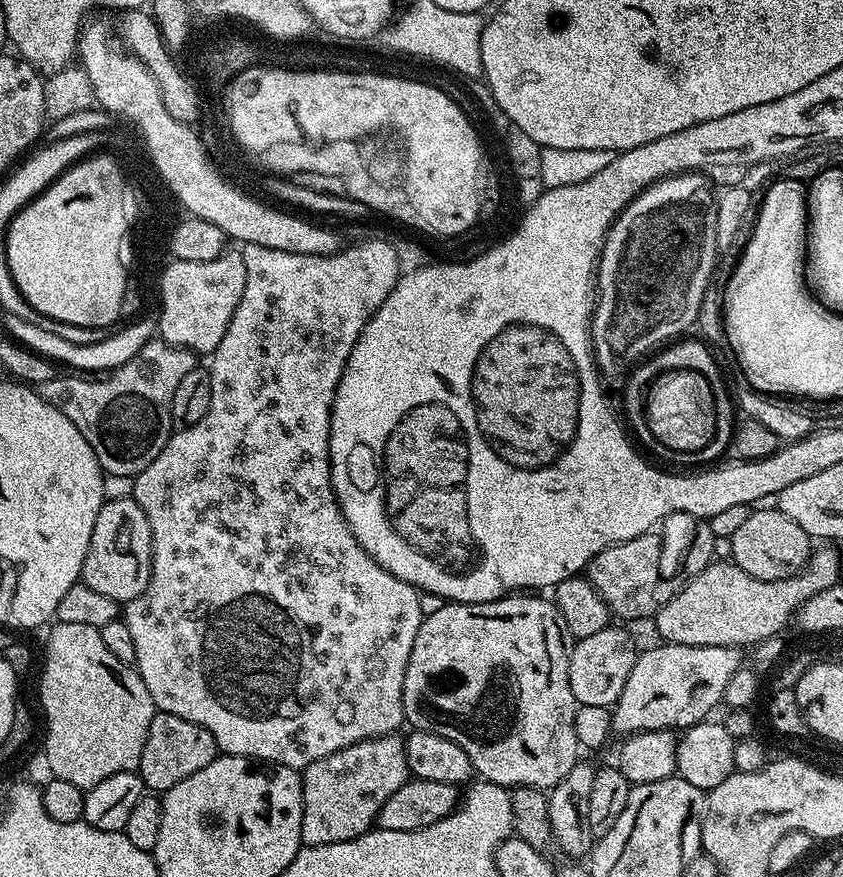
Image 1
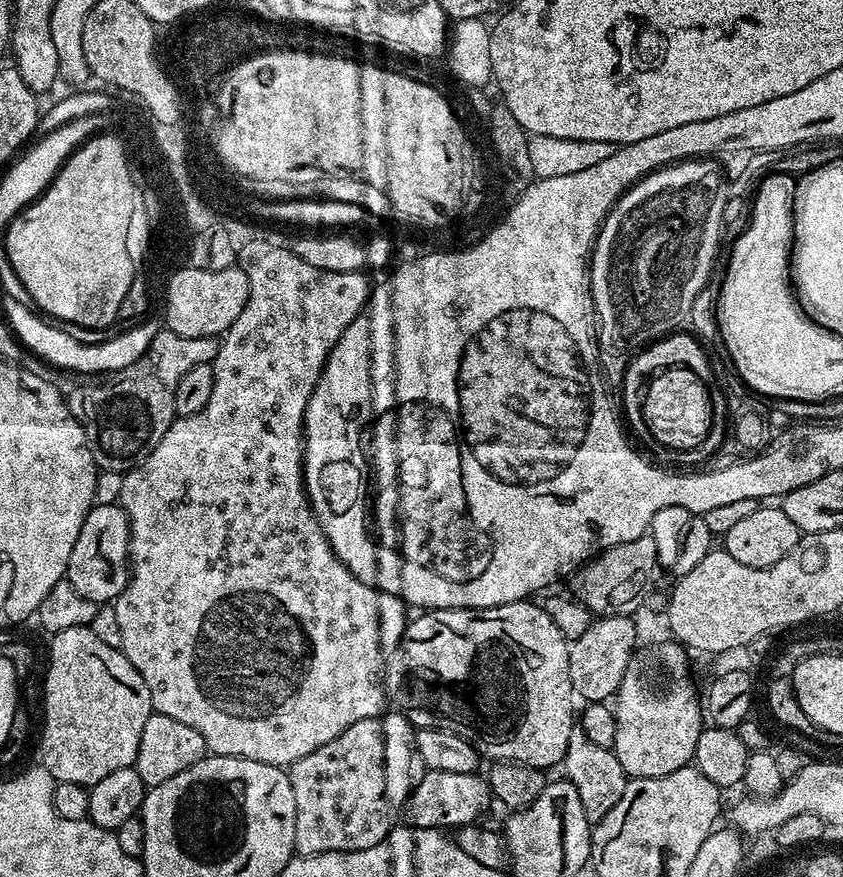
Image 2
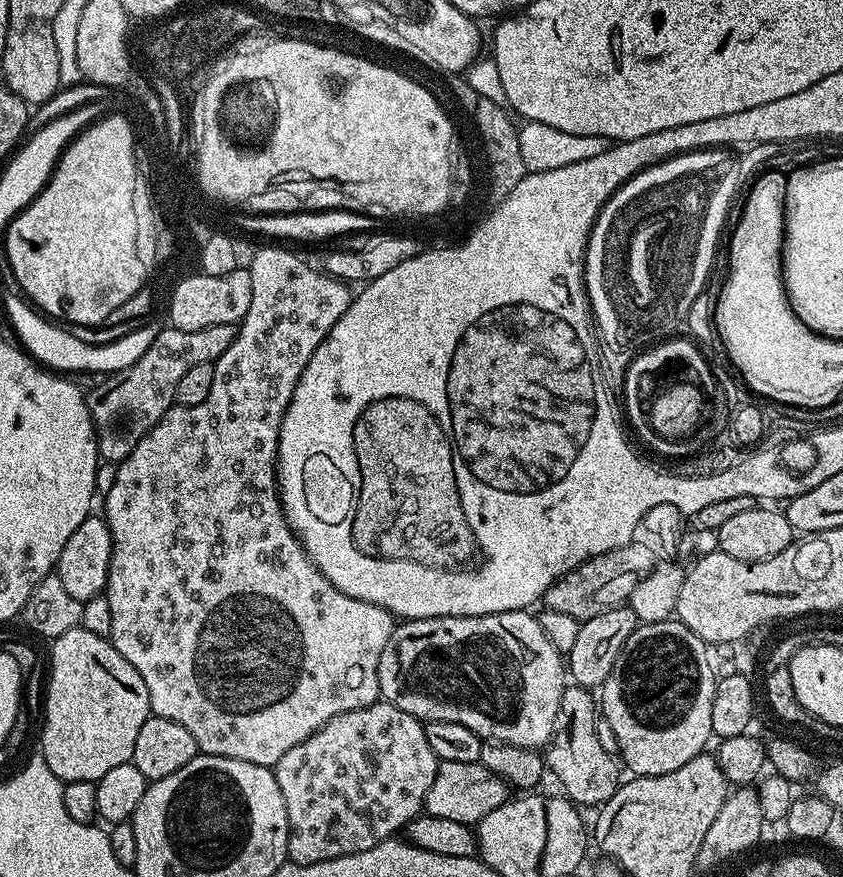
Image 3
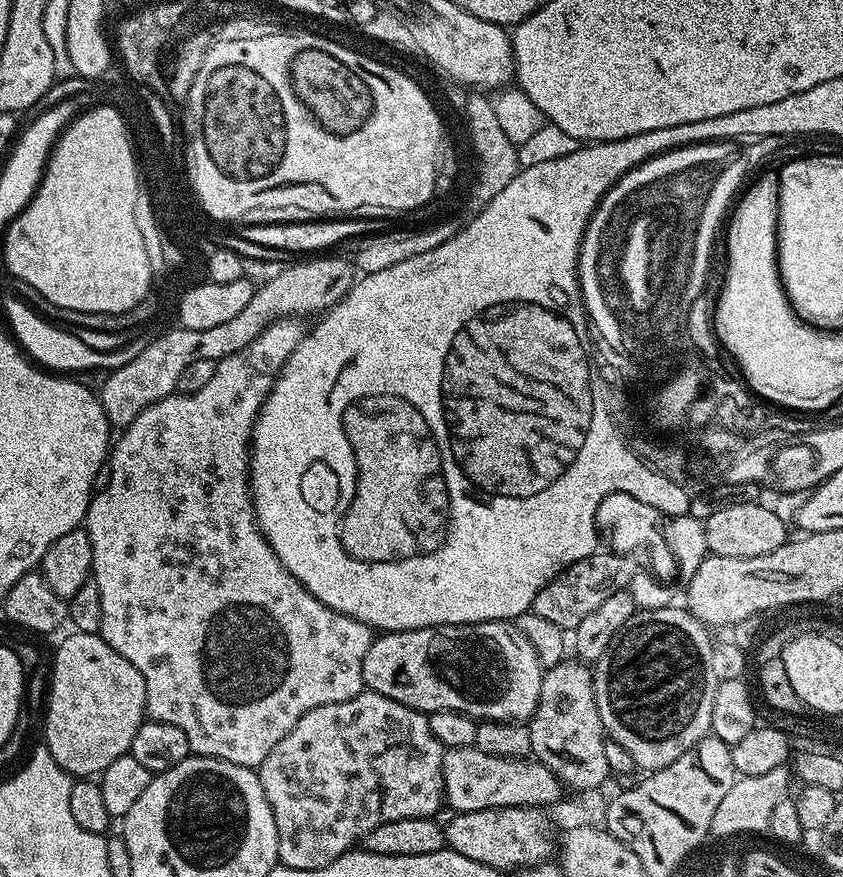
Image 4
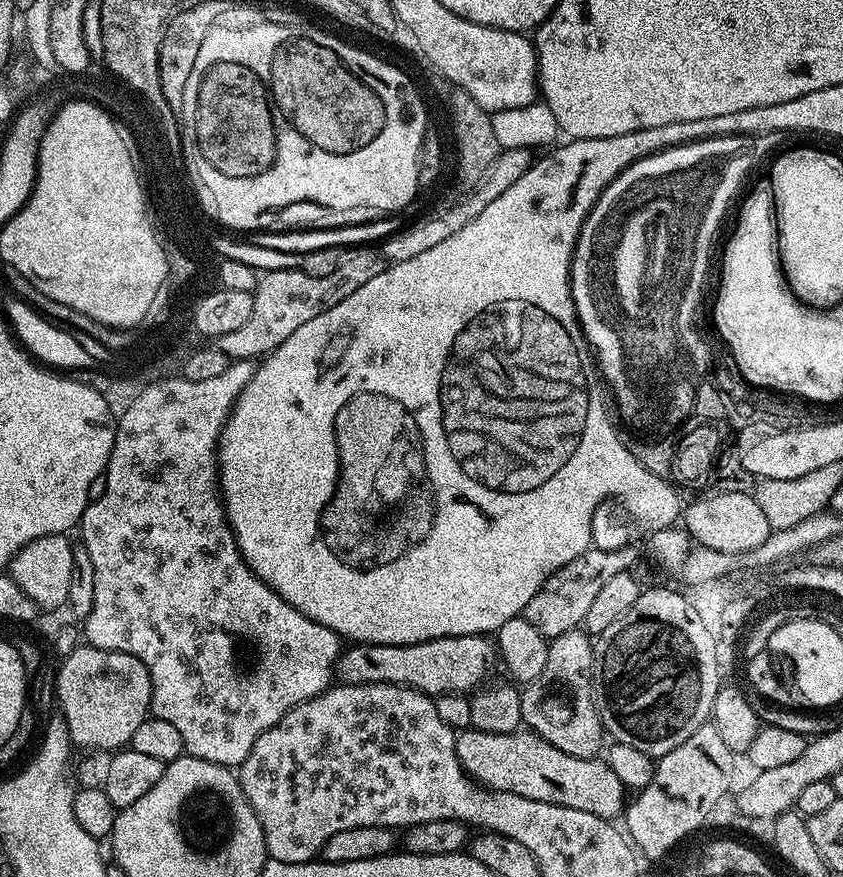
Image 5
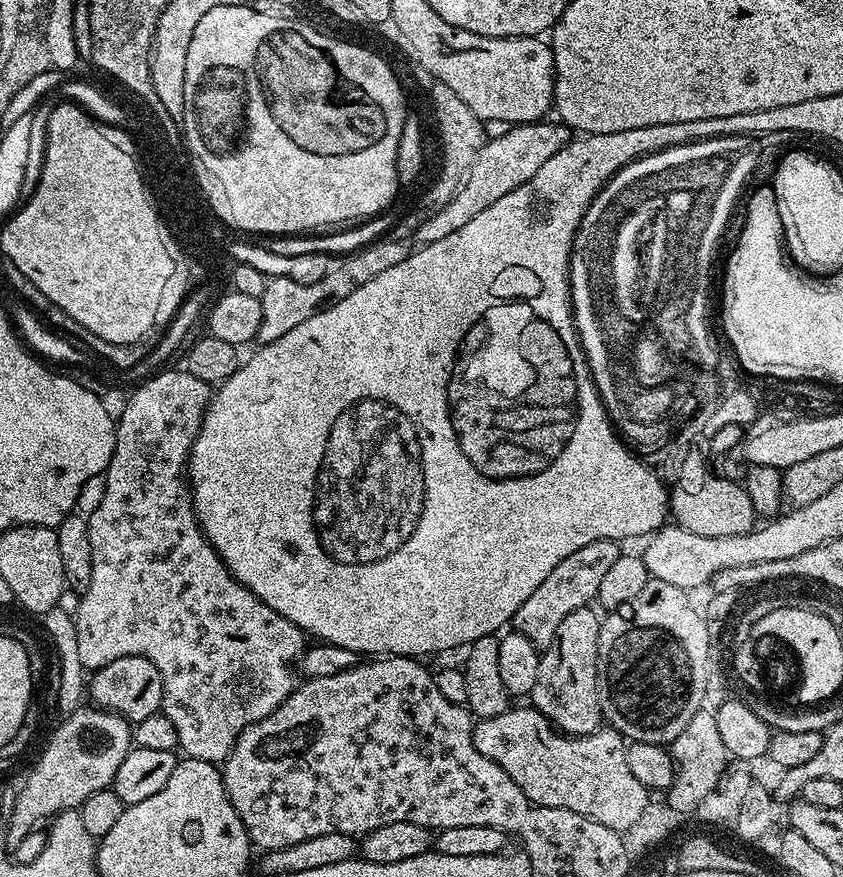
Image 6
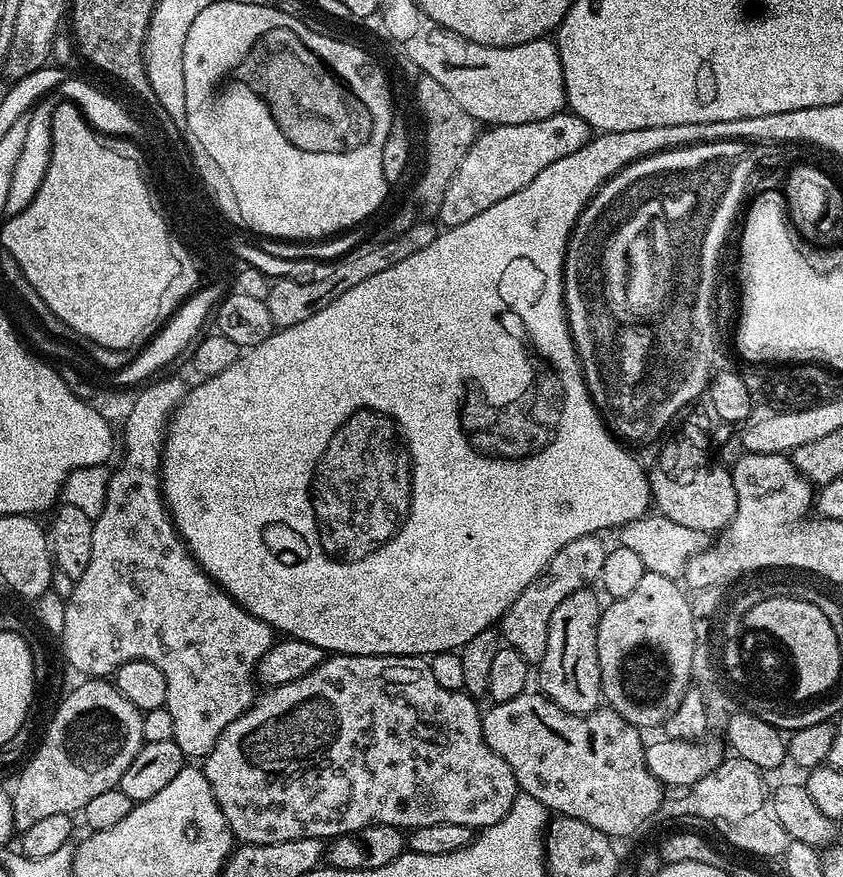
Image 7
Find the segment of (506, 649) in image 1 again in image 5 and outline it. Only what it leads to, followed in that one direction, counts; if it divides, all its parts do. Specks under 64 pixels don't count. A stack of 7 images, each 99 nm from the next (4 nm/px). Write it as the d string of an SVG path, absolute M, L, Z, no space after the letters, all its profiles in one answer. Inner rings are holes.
M487 635L447 636L417 644L353 643L341 651L335 675L340 684L401 684L435 698L447 692L475 693L497 660L498 648Z

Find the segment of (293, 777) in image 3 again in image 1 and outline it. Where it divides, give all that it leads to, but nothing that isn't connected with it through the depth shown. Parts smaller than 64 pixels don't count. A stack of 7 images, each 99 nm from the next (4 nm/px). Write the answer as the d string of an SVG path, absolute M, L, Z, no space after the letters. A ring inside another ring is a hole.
M393 734L380 736L376 740L363 740L334 754L326 754L326 758L318 758L318 762L310 762L310 766L303 768L301 845L330 846L330 842L350 842L350 838L372 831L379 821L382 806L386 806L386 798L390 798L394 790L410 779L404 740L398 737Z

